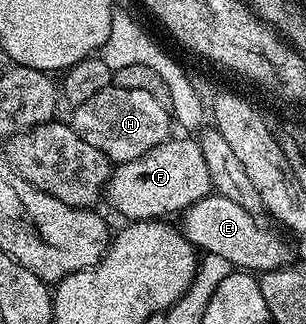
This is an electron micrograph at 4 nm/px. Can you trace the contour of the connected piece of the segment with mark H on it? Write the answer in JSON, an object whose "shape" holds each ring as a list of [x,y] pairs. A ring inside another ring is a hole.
{"shape":[[[111,85],[96,93],[96,97],[88,97],[88,101],[77,104],[73,111],[74,116],[68,119],[70,126],[77,135],[84,137],[84,141],[88,141],[88,145],[107,155],[114,165],[144,157],[144,153],[159,147],[172,135],[172,115],[167,104],[156,101],[156,97],[152,97],[152,93],[144,93],[144,89]]]}

